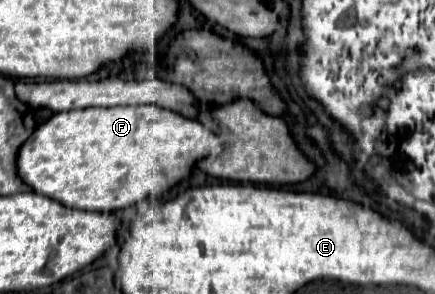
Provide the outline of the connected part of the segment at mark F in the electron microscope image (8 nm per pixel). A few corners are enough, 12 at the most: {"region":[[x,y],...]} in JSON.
{"region":[[158,105],[54,113],[16,155],[82,211],[160,197],[220,139]]}

